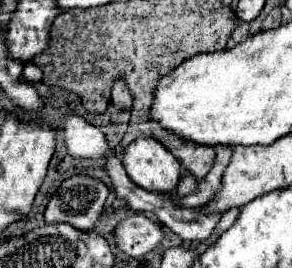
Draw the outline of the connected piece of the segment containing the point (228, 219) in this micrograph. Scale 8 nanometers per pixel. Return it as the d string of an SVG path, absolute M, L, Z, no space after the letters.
M229 209L229 211L225 211L225 215L221 217L221 221L219 221L219 225L215 227L215 231L213 231L213 235L207 239L209 243L213 241L213 237L217 235L217 233L221 233L221 231L227 231L233 223L235 223L235 219L239 217L239 209Z

